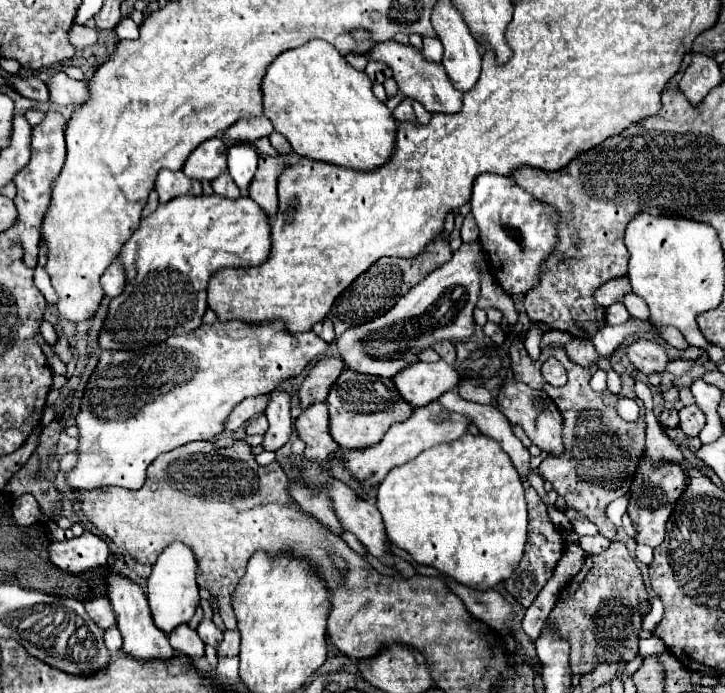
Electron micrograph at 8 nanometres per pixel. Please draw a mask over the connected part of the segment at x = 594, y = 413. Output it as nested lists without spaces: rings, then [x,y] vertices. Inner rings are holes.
[[[514,341],[510,347],[510,359],[512,359],[512,371],[514,379],[526,383],[532,389],[540,389],[550,399],[556,403],[560,415],[562,415],[562,431],[566,437],[566,451],[562,455],[548,455],[540,463],[542,475],[554,485],[558,495],[566,499],[566,505],[580,511],[588,521],[592,521],[598,527],[598,533],[606,539],[612,539],[618,531],[614,523],[608,521],[606,517],[606,507],[628,493],[628,487],[632,485],[632,475],[636,473],[636,467],[642,459],[644,453],[644,431],[646,431],[646,421],[644,421],[644,405],[634,393],[634,379],[630,375],[622,375],[622,393],[620,397],[630,397],[640,405],[640,417],[634,423],[624,421],[616,413],[616,401],[620,399],[614,395],[614,405],[612,405],[612,393],[606,391],[594,391],[590,387],[590,379],[594,373],[594,367],[580,367],[572,363],[562,347],[546,347],[536,363],[530,361],[522,341]],[[548,357],[556,357],[568,373],[568,383],[564,387],[552,387],[548,385],[542,375],[540,367]]]

